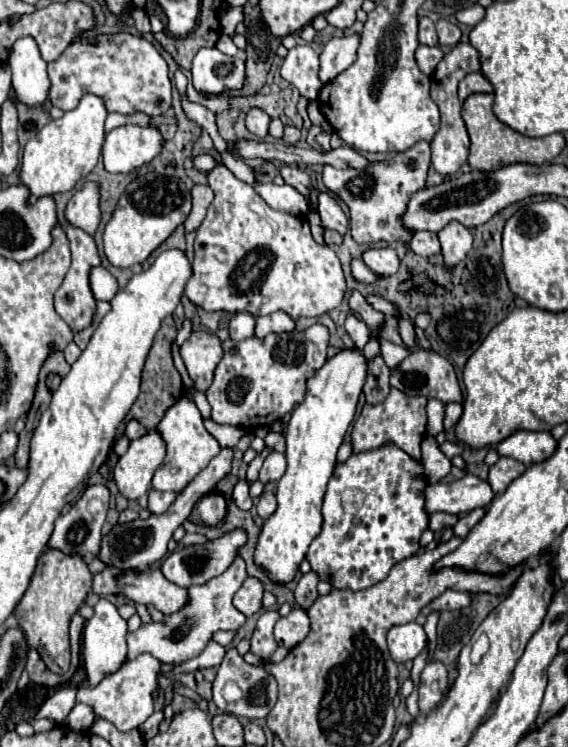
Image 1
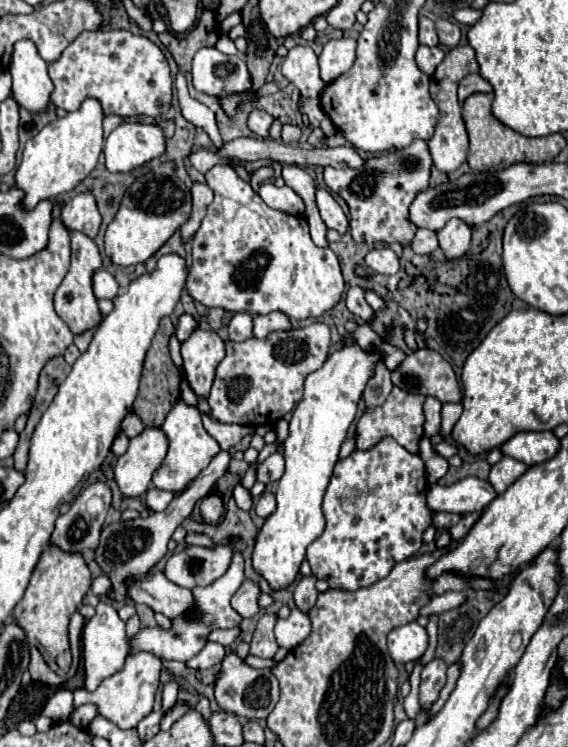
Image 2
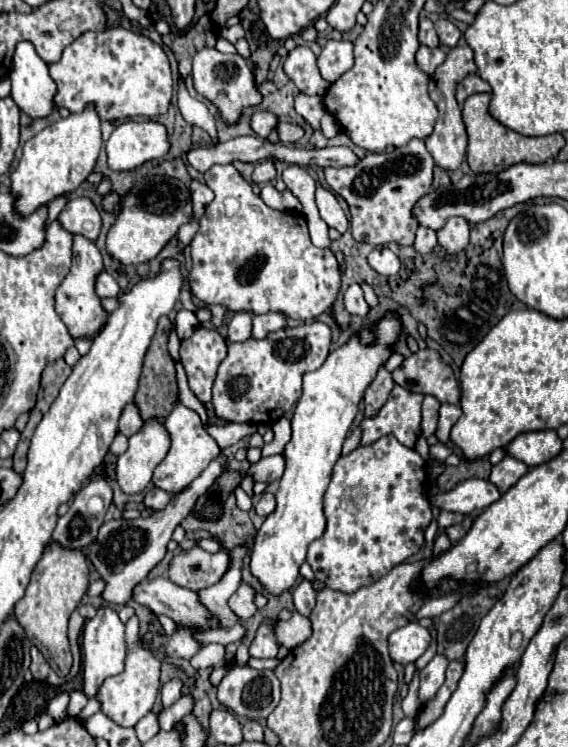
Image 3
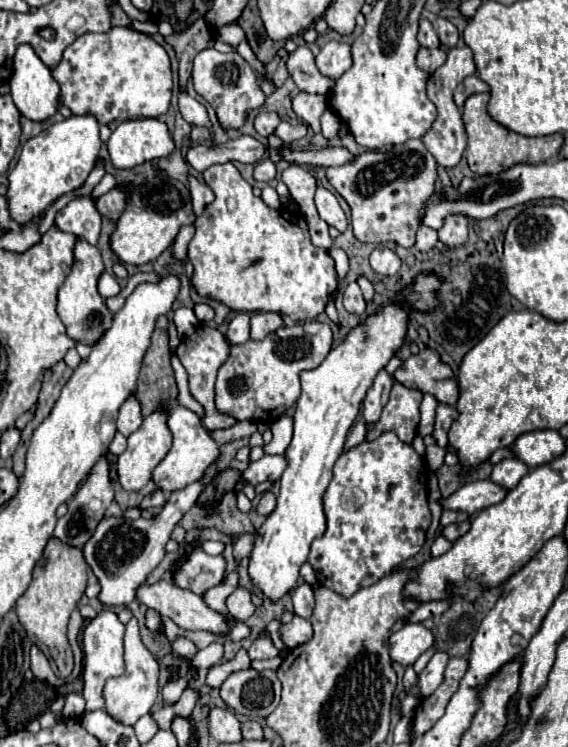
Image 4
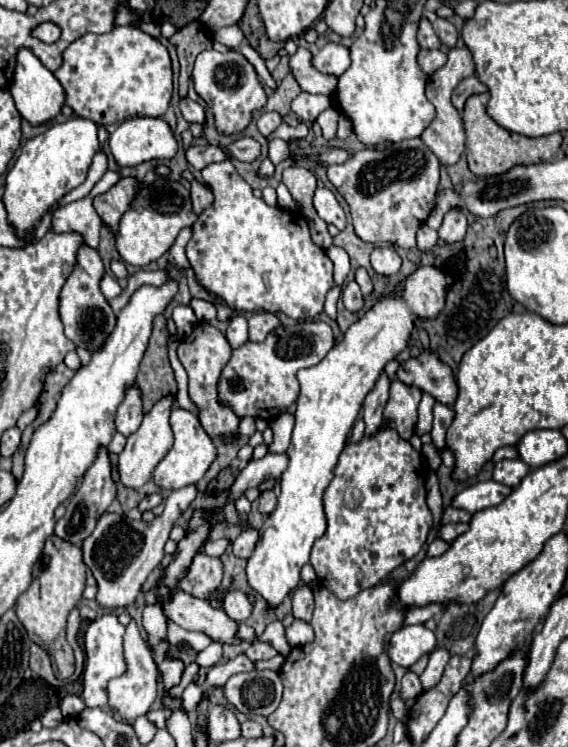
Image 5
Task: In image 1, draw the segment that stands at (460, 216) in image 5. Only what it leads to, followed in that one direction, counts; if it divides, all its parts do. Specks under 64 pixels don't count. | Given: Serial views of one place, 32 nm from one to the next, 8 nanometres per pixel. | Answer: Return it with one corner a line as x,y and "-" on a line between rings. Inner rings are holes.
450,222
448,226
444,226
438,232
438,238
440,238
446,268
456,266
462,258
466,258
466,254
472,248
472,232
460,222

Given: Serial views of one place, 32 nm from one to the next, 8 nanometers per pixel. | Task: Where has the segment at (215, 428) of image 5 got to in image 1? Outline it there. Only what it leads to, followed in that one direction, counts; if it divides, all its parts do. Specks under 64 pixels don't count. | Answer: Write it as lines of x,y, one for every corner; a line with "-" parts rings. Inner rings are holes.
196,330
182,344
180,354
186,364
188,376
194,382
194,388
198,392
206,392
212,384
214,370
224,356
220,338
208,330

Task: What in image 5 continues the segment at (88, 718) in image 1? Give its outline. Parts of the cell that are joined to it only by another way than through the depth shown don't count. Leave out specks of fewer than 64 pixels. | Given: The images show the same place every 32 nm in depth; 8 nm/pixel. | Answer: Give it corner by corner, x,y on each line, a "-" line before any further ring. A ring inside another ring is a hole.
104,614
90,622
86,636
84,636
84,650
86,650
86,666
84,666
84,702
88,708
104,708
108,704
108,682
126,670
126,660
122,654
122,638
124,638
124,626
118,622
114,614

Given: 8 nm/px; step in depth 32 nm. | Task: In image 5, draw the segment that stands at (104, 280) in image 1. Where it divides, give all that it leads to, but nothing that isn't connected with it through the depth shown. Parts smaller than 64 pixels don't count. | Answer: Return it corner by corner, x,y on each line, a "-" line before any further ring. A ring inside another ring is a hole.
104,276
102,282
100,282
100,288
102,288
102,294
104,294
108,300
112,300
112,298
116,298
116,296
122,294
120,284
118,284
112,276

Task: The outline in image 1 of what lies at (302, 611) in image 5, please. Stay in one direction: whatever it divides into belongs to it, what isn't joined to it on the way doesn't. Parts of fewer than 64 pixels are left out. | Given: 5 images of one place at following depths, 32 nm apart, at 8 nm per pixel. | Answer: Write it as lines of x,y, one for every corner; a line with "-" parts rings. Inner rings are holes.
314,572
310,574
304,574
294,590
294,596
296,596
296,604
302,608
302,610
308,610
308,606
312,606
312,602
318,598
318,592
316,592
316,584
318,584
318,576

